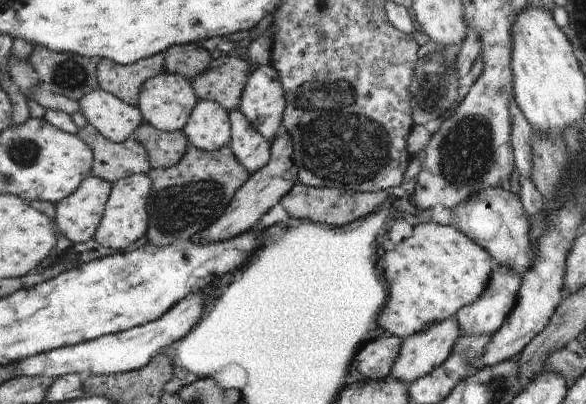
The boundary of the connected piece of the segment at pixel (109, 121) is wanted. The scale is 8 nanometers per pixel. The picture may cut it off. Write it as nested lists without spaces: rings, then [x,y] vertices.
[[[104,90],[90,91],[78,102],[87,123],[116,143],[126,141],[143,122],[138,106],[132,107]]]

